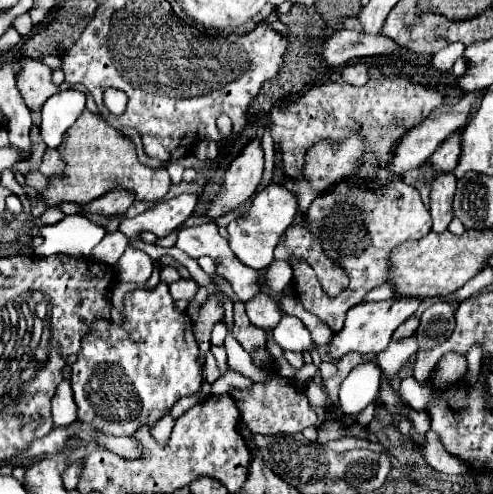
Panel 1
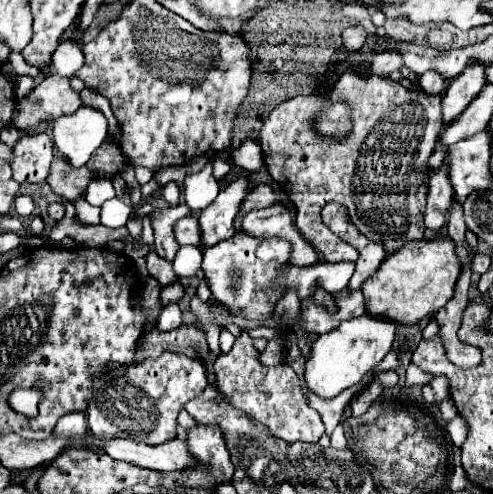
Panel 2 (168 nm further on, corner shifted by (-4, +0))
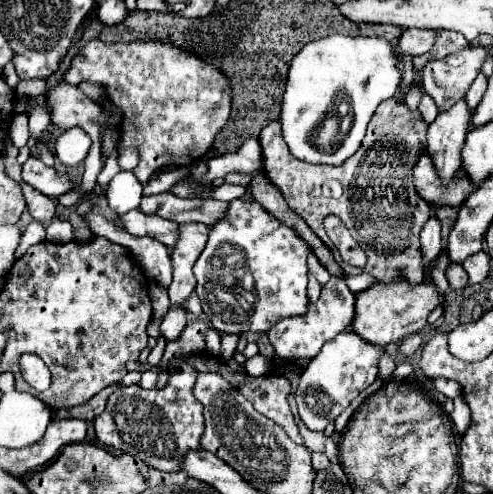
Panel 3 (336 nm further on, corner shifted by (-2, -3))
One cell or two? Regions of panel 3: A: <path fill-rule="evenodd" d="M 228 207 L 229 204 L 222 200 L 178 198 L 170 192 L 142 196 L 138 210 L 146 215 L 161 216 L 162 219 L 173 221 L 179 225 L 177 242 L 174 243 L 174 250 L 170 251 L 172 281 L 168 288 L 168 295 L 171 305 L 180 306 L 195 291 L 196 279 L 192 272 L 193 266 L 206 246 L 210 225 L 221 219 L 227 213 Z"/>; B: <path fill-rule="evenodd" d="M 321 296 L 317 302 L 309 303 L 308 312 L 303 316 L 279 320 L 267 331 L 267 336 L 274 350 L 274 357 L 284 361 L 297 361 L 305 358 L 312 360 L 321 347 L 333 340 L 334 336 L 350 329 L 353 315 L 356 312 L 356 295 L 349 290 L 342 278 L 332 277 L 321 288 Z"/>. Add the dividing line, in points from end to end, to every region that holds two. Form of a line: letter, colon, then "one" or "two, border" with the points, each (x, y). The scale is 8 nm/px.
A: two, border (179, 225), (190, 221), (209, 225)
B: one

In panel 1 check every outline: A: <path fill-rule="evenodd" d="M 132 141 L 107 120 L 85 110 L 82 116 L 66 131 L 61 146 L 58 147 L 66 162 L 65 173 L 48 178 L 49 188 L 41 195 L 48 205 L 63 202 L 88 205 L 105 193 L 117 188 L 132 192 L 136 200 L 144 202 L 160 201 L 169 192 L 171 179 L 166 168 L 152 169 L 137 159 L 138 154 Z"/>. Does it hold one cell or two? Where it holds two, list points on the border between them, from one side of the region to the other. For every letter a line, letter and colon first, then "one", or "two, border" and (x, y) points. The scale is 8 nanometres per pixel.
A: one

